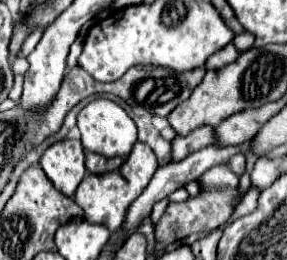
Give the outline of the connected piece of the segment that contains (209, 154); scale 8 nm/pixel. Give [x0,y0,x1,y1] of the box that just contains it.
[123,146,235,232]

